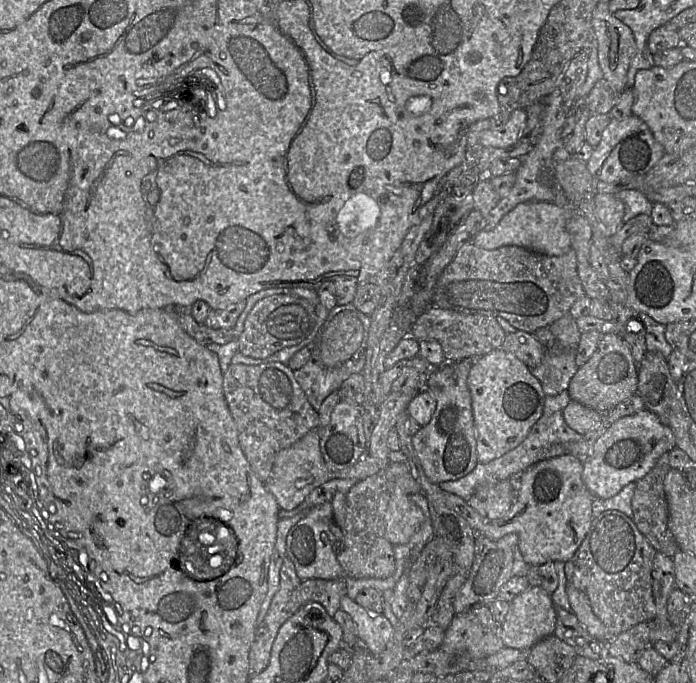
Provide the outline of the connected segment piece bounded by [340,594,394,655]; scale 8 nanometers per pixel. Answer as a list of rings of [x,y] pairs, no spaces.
[[[347,594],[340,599],[341,609],[355,622],[359,643],[373,655],[382,653],[394,634],[394,626],[383,614],[372,614],[351,600]]]

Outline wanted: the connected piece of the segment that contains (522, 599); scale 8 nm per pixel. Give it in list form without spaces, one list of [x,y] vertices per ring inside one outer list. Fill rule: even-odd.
[[[530,586],[511,602],[501,625],[505,647],[529,651],[541,639],[554,634],[556,608],[551,594]]]

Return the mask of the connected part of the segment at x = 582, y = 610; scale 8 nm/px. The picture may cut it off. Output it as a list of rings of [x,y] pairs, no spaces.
[[[567,581],[566,592],[572,612],[577,617],[578,621],[585,627],[588,633],[597,640],[609,643],[615,636],[609,634],[606,626],[594,614],[588,596],[582,591],[576,589],[571,583]]]

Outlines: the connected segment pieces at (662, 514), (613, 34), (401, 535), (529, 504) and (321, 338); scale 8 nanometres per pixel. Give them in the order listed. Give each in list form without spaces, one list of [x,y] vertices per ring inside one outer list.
[[[663,453],[653,468],[641,479],[636,481],[632,497],[633,521],[656,551],[673,558],[679,547],[669,529],[668,504],[664,491],[664,479],[671,469],[669,453]]]
[[[600,2],[593,11],[592,28],[598,43],[598,61],[603,78],[618,93],[626,89],[627,73],[636,54],[636,43],[632,30],[609,11],[608,2]]]
[[[394,486],[386,513],[385,537],[394,545],[407,544],[424,522],[424,514],[399,486]]]
[[[570,454],[541,460],[518,476],[518,492],[510,510],[501,518],[489,519],[480,515],[467,501],[452,493],[444,493],[447,507],[462,516],[479,535],[491,540],[516,533],[519,550],[529,565],[562,561],[573,557],[590,529],[594,495],[585,486],[583,458]]]
[[[352,303],[347,305],[336,305],[329,311],[324,324],[319,328],[308,362],[294,375],[312,407],[319,411],[325,398],[332,392],[339,390],[343,382],[354,373],[361,373],[366,362],[366,349],[371,326],[371,318],[359,311]]]

